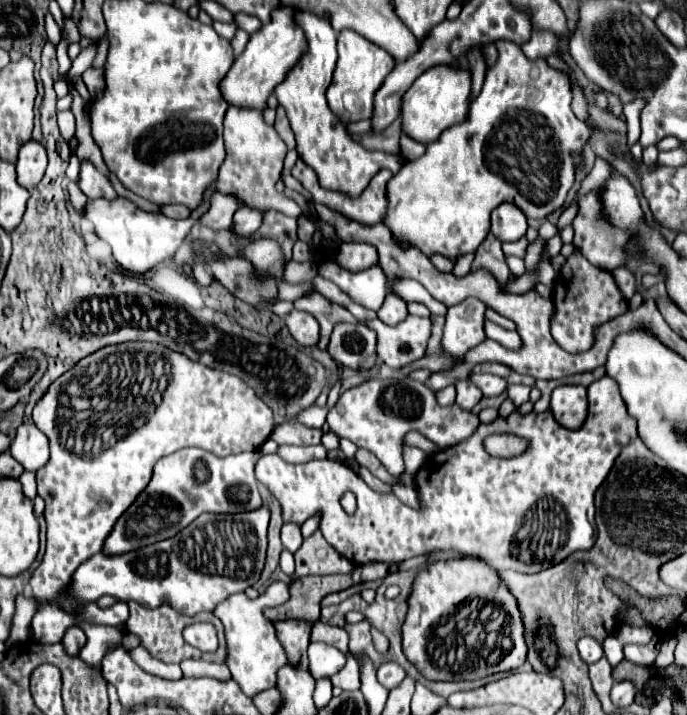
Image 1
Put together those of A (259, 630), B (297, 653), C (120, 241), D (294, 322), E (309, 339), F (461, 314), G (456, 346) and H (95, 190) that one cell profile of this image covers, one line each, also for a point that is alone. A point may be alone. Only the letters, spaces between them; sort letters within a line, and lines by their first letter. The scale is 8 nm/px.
A
B
C
D E
F G
H

